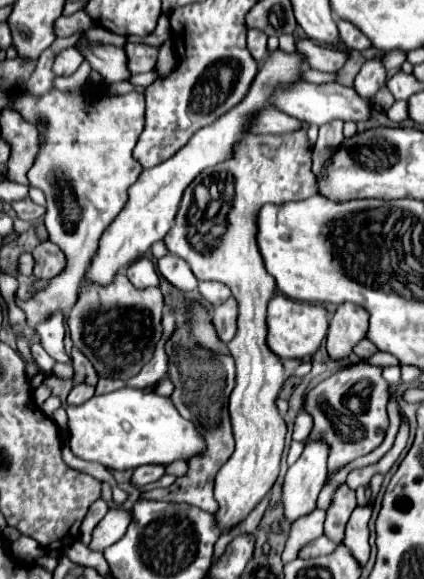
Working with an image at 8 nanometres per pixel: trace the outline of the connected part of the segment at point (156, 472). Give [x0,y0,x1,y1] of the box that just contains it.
[131,464,165,486]

